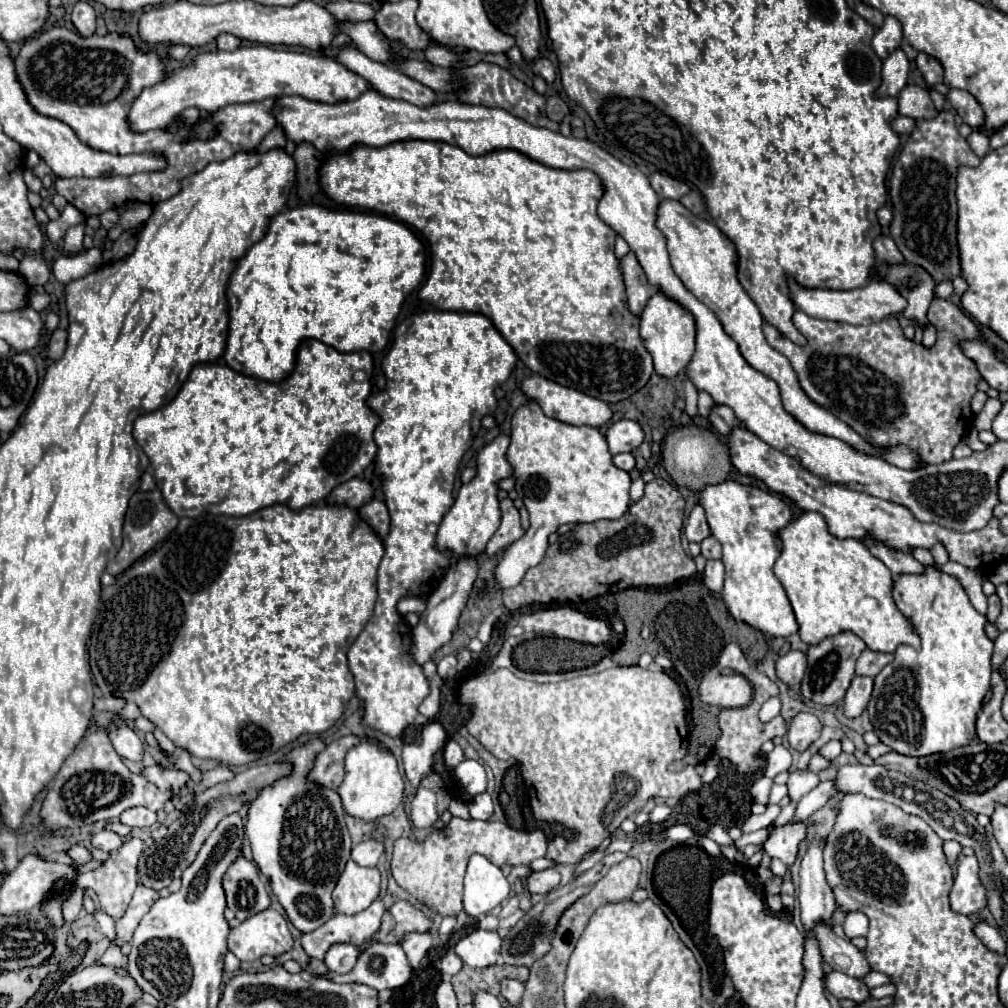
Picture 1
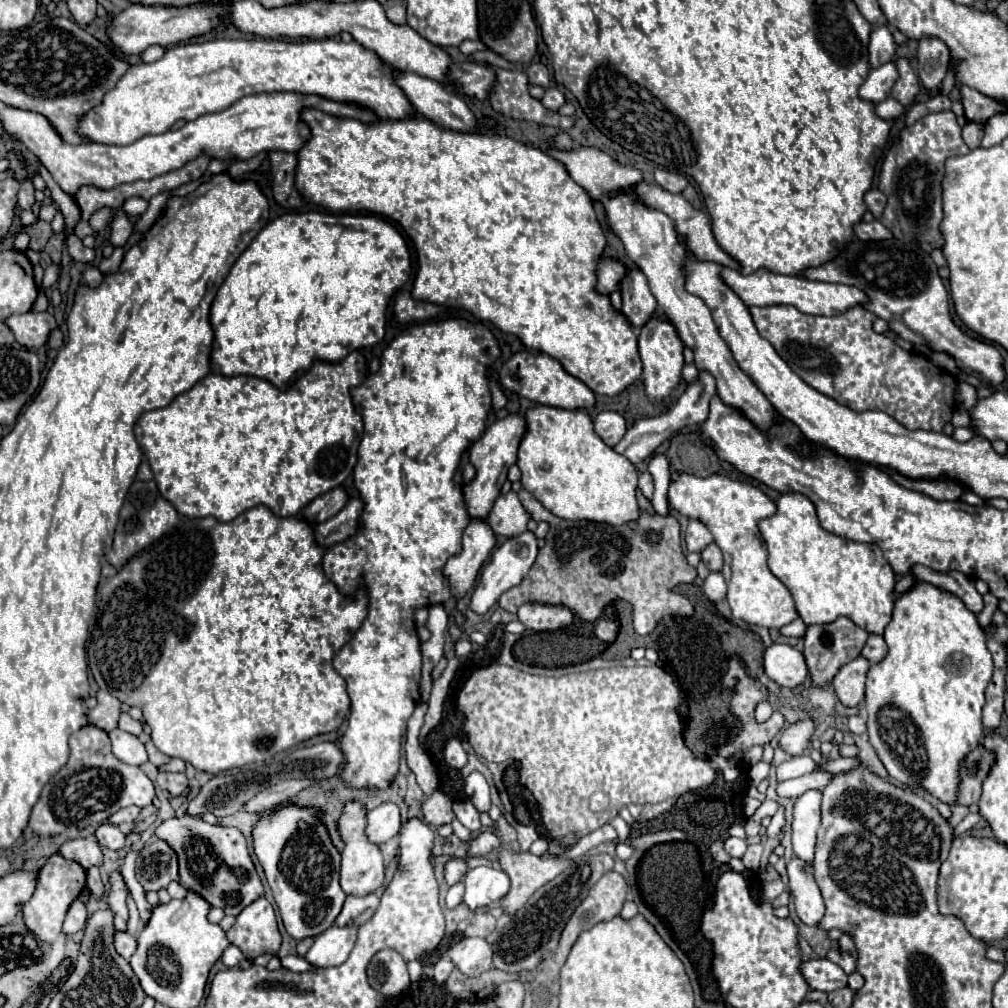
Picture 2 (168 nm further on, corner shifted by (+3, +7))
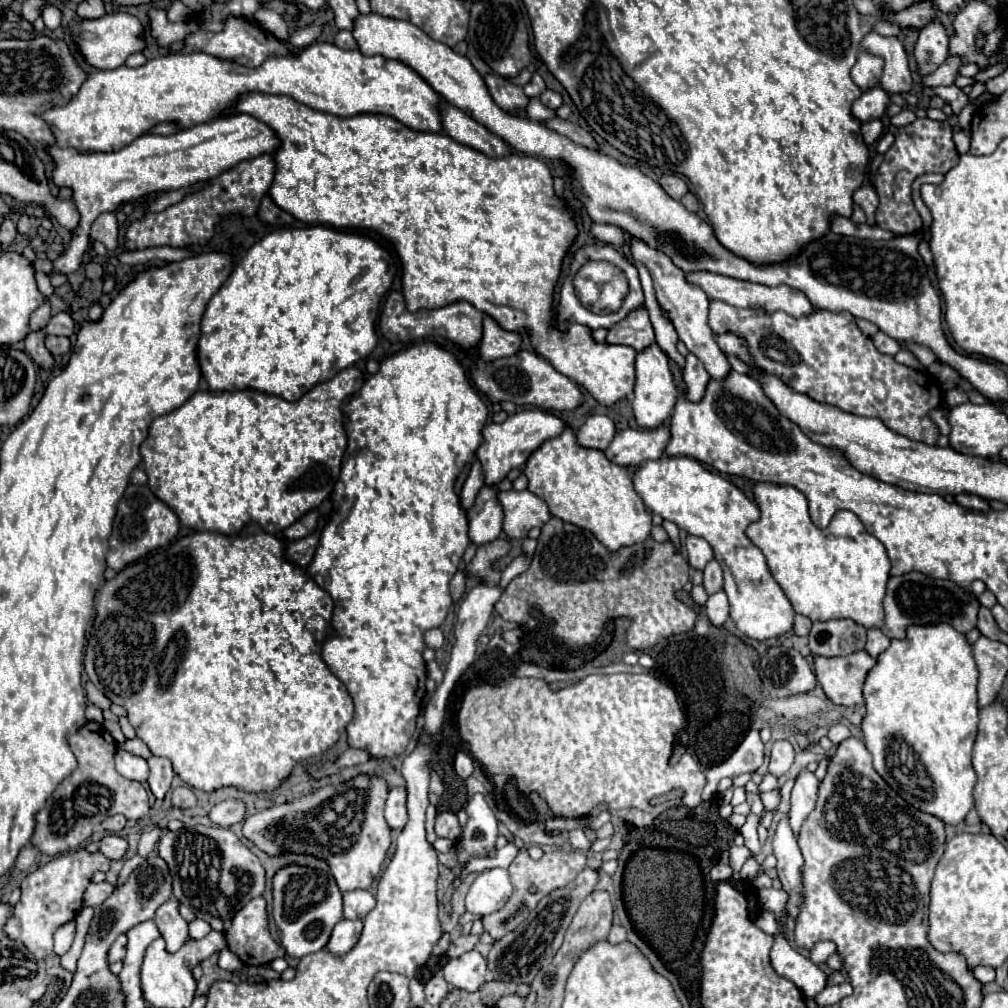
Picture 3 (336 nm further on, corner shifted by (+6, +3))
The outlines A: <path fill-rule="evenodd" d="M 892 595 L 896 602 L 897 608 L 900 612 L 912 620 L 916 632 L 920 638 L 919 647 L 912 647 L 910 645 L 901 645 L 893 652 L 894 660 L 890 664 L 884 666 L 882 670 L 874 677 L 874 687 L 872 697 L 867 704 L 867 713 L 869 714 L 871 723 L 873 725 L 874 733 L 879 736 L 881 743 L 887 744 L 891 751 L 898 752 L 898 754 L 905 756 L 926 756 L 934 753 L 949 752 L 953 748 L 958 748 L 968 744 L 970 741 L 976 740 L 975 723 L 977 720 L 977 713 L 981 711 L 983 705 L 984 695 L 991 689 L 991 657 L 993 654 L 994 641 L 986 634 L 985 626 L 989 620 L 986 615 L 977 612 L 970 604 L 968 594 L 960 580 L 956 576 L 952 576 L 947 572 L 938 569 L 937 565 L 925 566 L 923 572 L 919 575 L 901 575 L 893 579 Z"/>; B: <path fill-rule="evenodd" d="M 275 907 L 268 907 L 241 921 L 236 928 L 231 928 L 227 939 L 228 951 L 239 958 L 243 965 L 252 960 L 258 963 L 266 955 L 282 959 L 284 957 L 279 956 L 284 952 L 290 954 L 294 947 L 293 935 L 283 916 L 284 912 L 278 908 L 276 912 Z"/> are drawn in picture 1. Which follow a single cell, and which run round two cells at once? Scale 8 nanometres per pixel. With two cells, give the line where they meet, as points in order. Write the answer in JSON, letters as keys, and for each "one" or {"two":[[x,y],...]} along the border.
{"A":"one","B":"one"}

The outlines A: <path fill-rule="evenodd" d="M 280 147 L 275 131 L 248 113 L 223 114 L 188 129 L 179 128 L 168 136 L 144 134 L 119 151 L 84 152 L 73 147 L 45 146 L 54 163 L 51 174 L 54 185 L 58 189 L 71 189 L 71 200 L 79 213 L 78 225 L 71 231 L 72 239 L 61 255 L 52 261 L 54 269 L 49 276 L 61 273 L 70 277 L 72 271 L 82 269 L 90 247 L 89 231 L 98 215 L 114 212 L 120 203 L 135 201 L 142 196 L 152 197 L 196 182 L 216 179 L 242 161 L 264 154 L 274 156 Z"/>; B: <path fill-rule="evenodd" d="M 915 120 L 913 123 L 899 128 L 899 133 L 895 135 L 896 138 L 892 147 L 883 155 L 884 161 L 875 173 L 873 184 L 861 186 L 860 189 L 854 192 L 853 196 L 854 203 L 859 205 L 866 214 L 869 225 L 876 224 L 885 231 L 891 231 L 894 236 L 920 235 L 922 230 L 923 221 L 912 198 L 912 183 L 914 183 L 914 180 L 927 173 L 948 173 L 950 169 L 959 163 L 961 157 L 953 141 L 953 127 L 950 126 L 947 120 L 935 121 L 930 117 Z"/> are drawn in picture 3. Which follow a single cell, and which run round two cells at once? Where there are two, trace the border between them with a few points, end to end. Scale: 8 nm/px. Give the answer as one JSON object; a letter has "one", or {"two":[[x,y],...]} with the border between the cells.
{"A":"one","B":{"two":[[873,184],[878,198],[874,215],[875,223]]}}

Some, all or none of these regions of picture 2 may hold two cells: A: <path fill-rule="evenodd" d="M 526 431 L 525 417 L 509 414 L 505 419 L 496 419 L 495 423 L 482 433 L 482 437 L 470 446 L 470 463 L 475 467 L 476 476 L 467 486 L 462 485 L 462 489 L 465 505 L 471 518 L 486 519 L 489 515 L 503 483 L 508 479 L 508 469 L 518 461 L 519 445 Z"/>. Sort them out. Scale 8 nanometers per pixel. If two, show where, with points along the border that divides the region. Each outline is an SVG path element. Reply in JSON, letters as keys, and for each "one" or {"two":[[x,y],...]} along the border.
{"A":"one"}

